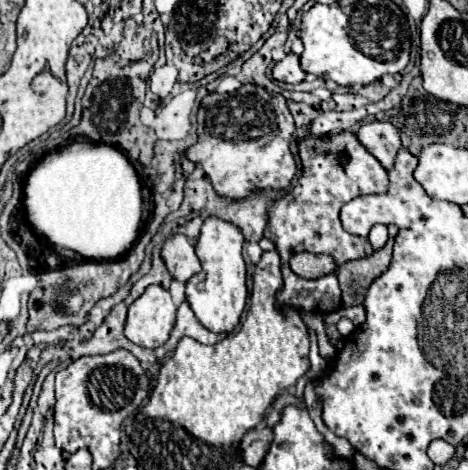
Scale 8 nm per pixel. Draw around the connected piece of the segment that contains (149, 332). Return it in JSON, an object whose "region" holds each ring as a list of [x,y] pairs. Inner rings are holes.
{"region":[[[152,284],[138,300],[130,304],[124,330],[126,338],[134,344],[144,348],[158,348],[168,340],[174,322],[176,306],[170,292],[160,284]]]}

